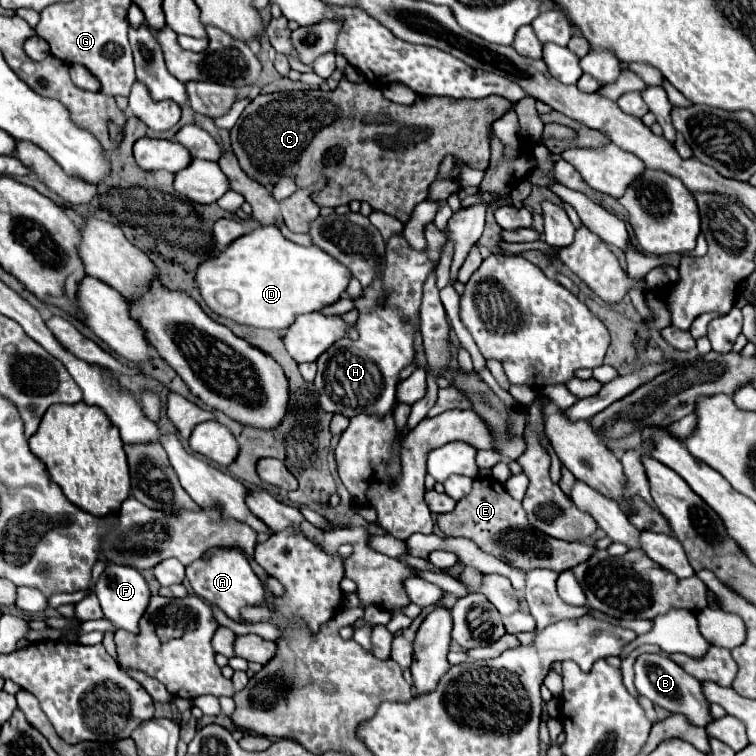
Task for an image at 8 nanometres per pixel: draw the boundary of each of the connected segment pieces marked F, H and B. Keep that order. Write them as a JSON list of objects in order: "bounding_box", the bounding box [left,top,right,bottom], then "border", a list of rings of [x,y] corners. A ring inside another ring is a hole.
[{"bounding_box":[94,564,150,634],"border":[[[112,564],[106,566],[106,570],[102,572],[102,576],[98,578],[98,582],[94,586],[94,594],[100,600],[104,618],[108,618],[116,630],[126,630],[126,632],[138,634],[138,622],[150,602],[148,584],[138,570],[126,568],[126,566],[112,566]]]},{"bounding_box":[314,236,430,416],"border":[[[392,236],[386,244],[386,272],[384,278],[374,284],[374,288],[364,288],[364,296],[356,300],[356,310],[360,310],[360,318],[354,324],[358,328],[358,340],[338,340],[332,348],[328,348],[326,354],[318,358],[318,374],[314,380],[314,386],[320,394],[320,404],[332,414],[342,414],[342,416],[358,416],[358,414],[386,414],[394,406],[396,398],[396,384],[400,372],[412,362],[414,358],[414,330],[418,326],[418,304],[422,300],[422,284],[426,276],[430,274],[430,264],[426,252],[416,252],[412,250],[404,236]],[[380,296],[386,296],[386,306],[380,306]]]},{"bounding_box":[636,654,714,728],"border":[[[640,654],[636,664],[636,688],[642,696],[646,696],[650,702],[654,702],[654,706],[660,706],[664,710],[668,710],[670,714],[682,714],[686,716],[686,720],[692,726],[698,728],[706,728],[708,724],[714,722],[712,714],[710,714],[710,704],[702,692],[702,682],[698,682],[694,676],[686,674],[676,662],[672,662],[666,656],[660,654]]]}]

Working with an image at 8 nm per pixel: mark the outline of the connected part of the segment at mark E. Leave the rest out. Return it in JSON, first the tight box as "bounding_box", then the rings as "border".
{"bounding_box":[438,478,594,572],"border":[[[478,478],[472,484],[472,492],[464,496],[458,506],[448,514],[438,514],[438,528],[446,536],[462,536],[472,540],[482,552],[506,562],[516,570],[536,570],[548,568],[556,572],[572,570],[574,566],[586,562],[594,552],[592,542],[564,542],[544,532],[538,532],[526,518],[526,512],[518,500],[508,496],[504,486],[494,478]]]}

